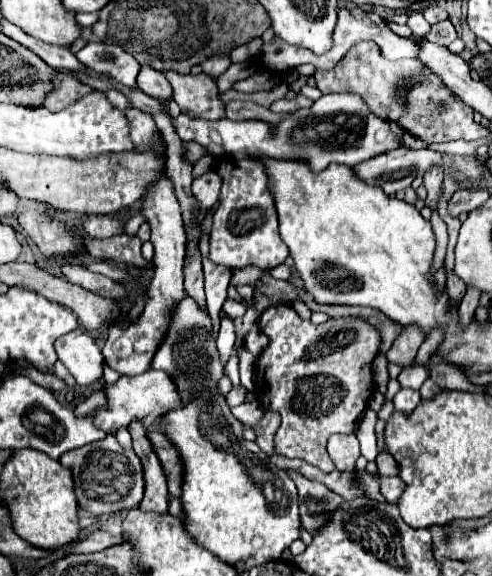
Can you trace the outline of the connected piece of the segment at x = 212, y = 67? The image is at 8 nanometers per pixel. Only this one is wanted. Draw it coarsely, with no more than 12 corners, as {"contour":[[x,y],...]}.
{"contour":[[214,56],[204,60],[202,72],[218,78],[230,66],[228,56]]}

